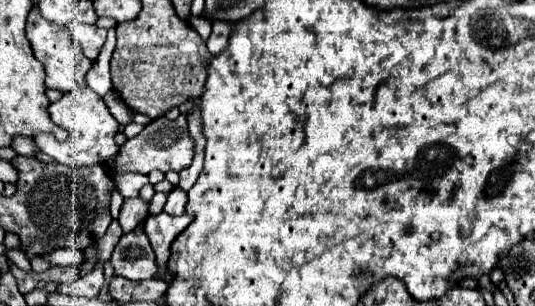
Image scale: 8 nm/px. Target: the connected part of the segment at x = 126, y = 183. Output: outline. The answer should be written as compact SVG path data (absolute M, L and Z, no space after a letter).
M115 174L115 184L117 190L123 198L137 198L139 190L149 182L145 174Z

